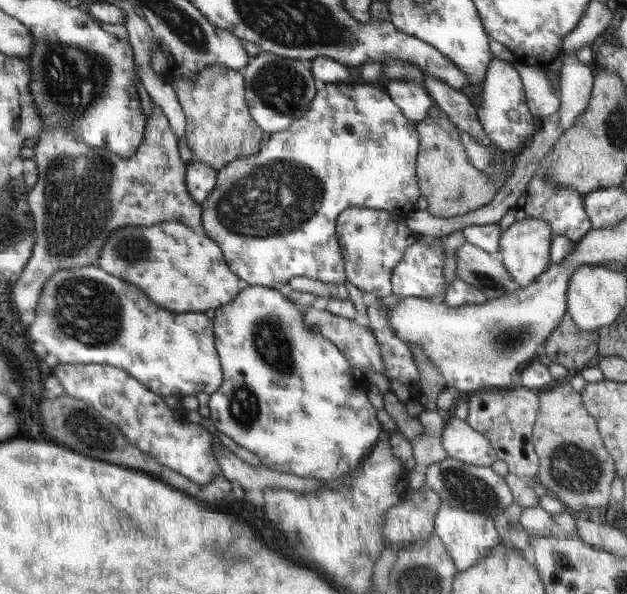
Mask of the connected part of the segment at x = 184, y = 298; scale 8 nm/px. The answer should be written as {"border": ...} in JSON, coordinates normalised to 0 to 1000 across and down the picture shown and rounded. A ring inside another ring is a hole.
{"border":[[[281,370],[242,380],[193,380],[172,399],[172,414],[159,421],[158,449],[201,475],[223,483],[242,508],[281,529],[327,527],[333,520],[367,512],[383,492],[383,466],[362,446],[356,419],[325,389],[309,389],[297,375]]]}

